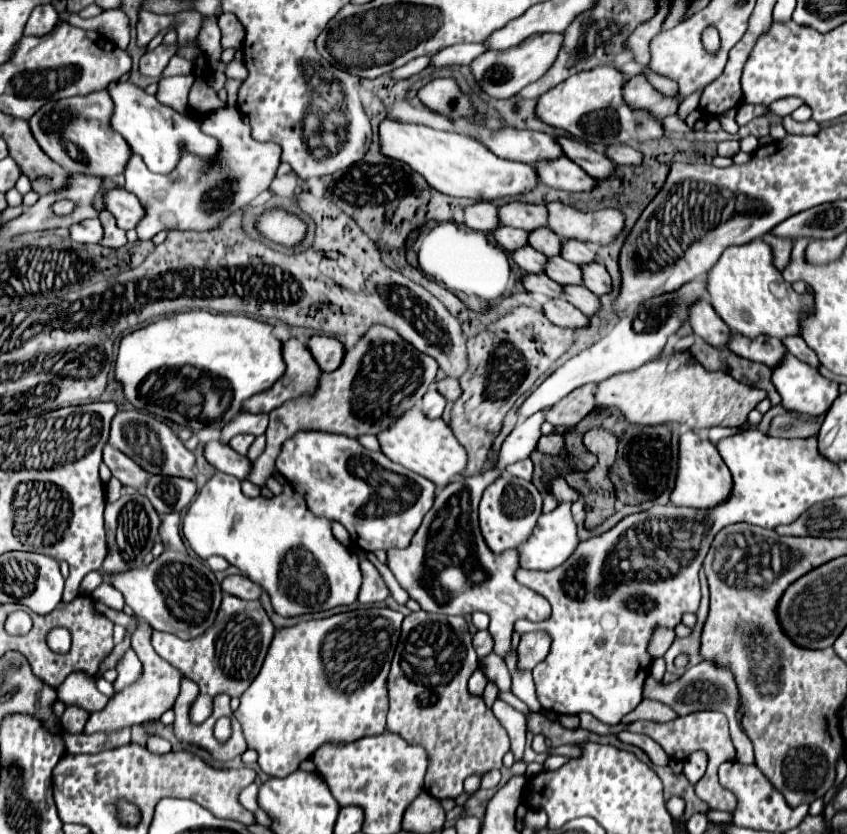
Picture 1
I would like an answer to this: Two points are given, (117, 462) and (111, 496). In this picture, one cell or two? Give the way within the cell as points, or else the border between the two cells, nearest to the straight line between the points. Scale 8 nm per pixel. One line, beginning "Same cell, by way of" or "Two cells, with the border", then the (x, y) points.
Two cells, with the border (113, 476), (119, 479), (119, 481), (121, 481), (125, 488)

